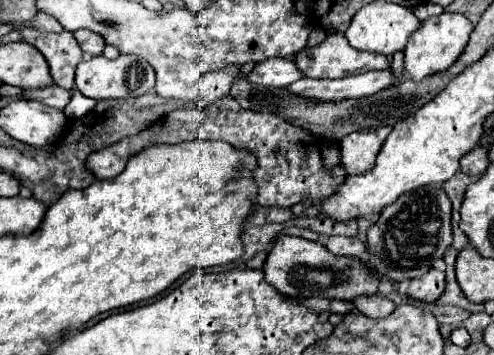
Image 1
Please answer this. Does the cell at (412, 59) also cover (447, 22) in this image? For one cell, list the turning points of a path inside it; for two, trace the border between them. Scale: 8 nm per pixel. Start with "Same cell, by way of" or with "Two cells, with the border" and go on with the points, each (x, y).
Same cell, by way of (421, 47), (447, 24)

